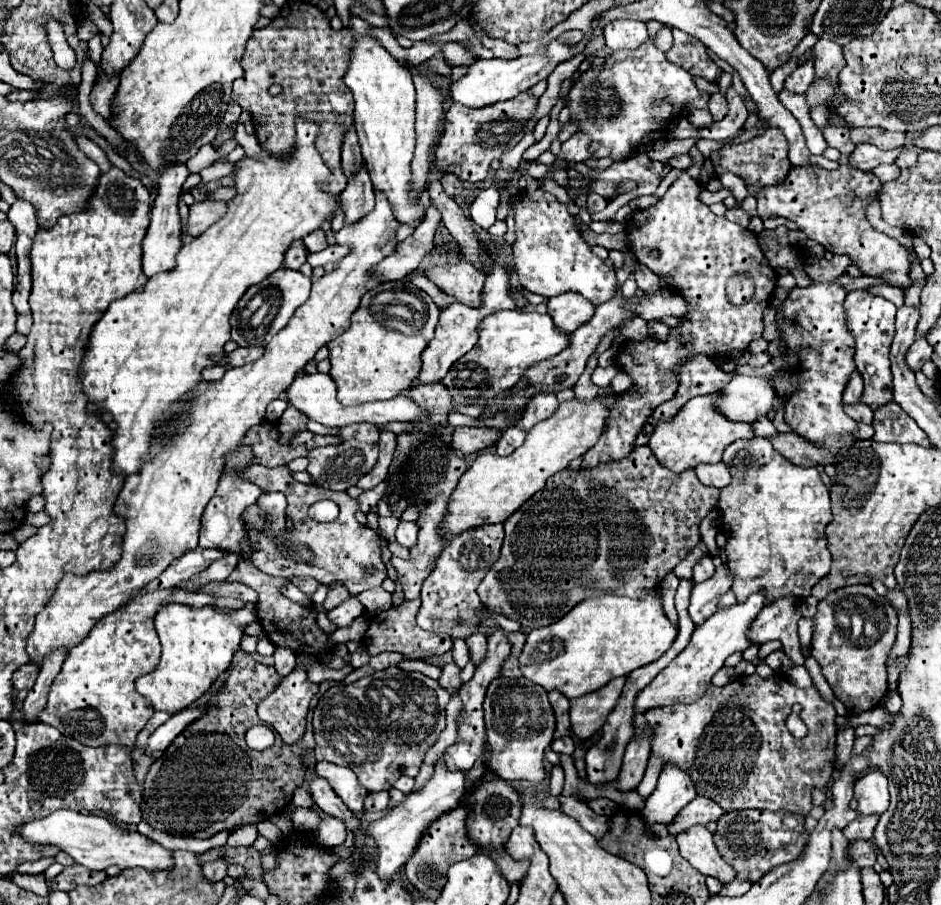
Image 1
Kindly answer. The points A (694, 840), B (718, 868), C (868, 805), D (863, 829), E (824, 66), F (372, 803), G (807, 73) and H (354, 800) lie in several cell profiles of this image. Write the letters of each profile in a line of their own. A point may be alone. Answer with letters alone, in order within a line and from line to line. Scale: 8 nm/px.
A B
C
D
E
F
G
H

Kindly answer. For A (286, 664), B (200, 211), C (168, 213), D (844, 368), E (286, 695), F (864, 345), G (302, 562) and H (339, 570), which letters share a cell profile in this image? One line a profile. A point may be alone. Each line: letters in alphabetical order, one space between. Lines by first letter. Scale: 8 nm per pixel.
A
B
C
D
E
F
G H

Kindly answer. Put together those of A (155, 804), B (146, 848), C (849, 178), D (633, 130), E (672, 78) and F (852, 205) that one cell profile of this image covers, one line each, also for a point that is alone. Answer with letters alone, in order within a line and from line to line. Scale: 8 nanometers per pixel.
A
B
C F
D E

